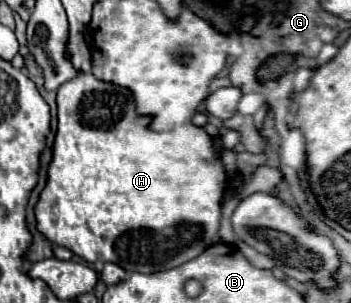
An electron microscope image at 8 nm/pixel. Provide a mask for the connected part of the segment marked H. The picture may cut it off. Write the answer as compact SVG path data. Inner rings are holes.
M82 72L80 76L68 80L58 88L56 96L58 104L58 128L54 136L54 146L52 146L52 160L48 166L48 180L42 192L38 194L38 202L34 204L34 220L36 220L36 230L48 238L54 246L64 246L72 250L78 258L84 262L112 262L122 266L126 272L160 272L166 268L176 268L192 258L196 258L200 252L204 252L208 246L218 244L218 226L222 218L222 208L220 208L220 198L224 192L224 168L222 162L214 154L212 140L202 128L196 128L194 124L182 124L172 130L162 130L162 132L152 132L146 128L146 120L138 118L134 112L132 104L132 94L124 92L124 88L116 88L114 84L104 84L102 80L96 80L90 72Z

